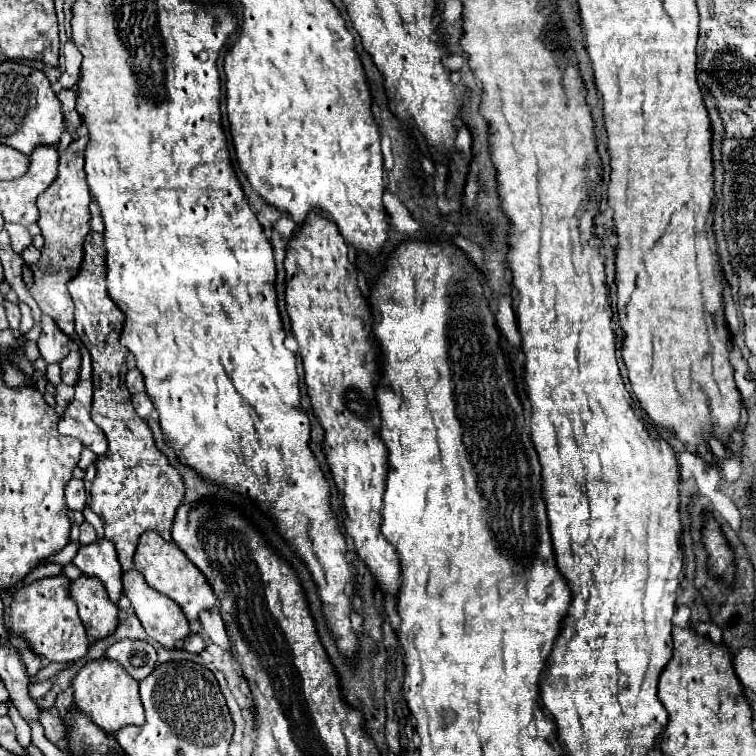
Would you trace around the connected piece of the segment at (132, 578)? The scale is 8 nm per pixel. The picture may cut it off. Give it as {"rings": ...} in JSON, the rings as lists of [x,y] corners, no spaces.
{"rings":[[[139,570],[125,572],[123,574],[123,586],[125,586],[125,596],[131,600],[131,606],[133,606],[135,614],[137,614],[137,618],[141,620],[141,624],[143,624],[149,638],[157,640],[165,648],[173,648],[177,640],[183,640],[189,634],[189,622],[183,616],[181,608],[169,596],[163,596],[161,592],[151,588],[145,582],[143,574],[139,574]]]}

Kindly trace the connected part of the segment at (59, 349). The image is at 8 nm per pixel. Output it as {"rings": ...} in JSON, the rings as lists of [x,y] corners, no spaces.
{"rings":[[[45,316],[41,318],[41,336],[39,336],[39,352],[41,352],[41,358],[47,362],[47,364],[53,364],[53,362],[61,362],[67,354],[69,354],[69,336],[63,334],[59,330],[59,326],[51,320],[51,316]]]}

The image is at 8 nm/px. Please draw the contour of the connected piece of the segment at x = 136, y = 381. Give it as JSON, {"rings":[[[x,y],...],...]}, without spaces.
{"rings":[[[137,368],[129,370],[127,376],[125,376],[125,386],[131,394],[137,394],[137,392],[143,392],[143,376]]]}

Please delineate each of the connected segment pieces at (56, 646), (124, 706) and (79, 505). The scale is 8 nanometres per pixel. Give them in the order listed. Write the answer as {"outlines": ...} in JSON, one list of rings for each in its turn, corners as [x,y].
{"outlines":[[[[59,574],[35,580],[29,586],[21,586],[13,592],[7,612],[3,616],[3,624],[11,632],[11,636],[23,638],[35,656],[45,658],[49,662],[61,662],[61,664],[75,662],[83,658],[89,648],[85,626],[79,620],[75,602],[67,592],[69,584],[71,580]]],[[[99,658],[85,664],[77,676],[73,678],[73,698],[75,708],[89,716],[93,724],[97,724],[105,734],[115,734],[119,728],[129,724],[143,724],[145,712],[139,700],[139,684],[119,668],[119,662],[109,658]]],[[[71,478],[65,488],[65,498],[67,498],[69,510],[83,510],[87,504],[87,492],[85,492],[83,480]]]]}

